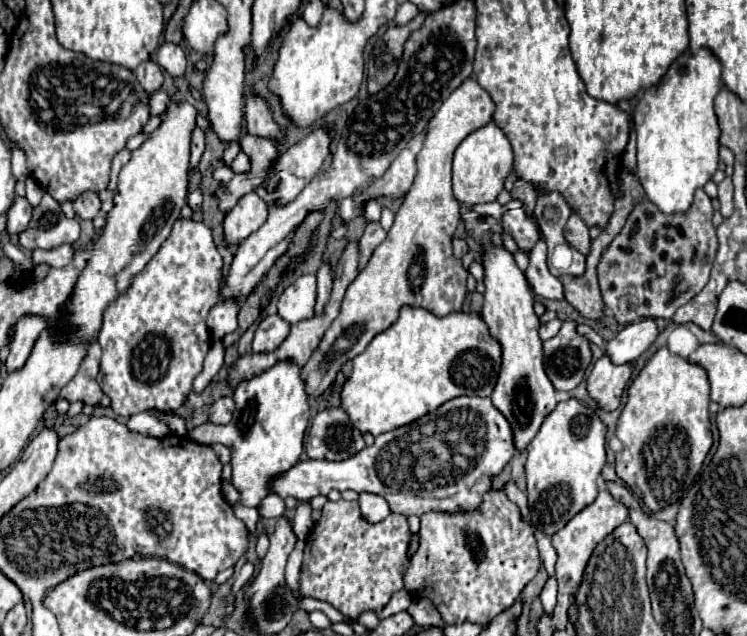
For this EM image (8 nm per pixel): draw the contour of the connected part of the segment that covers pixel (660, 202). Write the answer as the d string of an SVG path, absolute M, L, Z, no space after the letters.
M700 49L696 55L684 53L678 57L668 73L652 87L648 87L636 107L634 107L634 125L636 125L636 147L638 147L638 181L644 187L646 197L666 215L672 213L686 213L692 205L694 191L698 187L704 187L714 171L718 169L718 123L714 115L714 97L722 89L722 77L720 77L720 63L718 59L708 51Z

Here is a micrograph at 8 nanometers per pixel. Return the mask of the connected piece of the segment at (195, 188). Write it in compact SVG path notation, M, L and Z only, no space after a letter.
M190 177L190 185L188 185L188 207L196 213L203 203L203 193L200 189L200 179Z

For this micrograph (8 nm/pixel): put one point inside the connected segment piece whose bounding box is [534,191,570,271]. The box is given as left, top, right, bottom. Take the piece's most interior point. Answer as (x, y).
(552, 211)

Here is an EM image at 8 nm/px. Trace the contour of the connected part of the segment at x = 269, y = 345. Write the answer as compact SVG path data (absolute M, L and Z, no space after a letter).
M268 315L260 321L256 333L254 333L254 353L262 353L262 351L274 351L288 335L290 325L280 317L280 315Z

